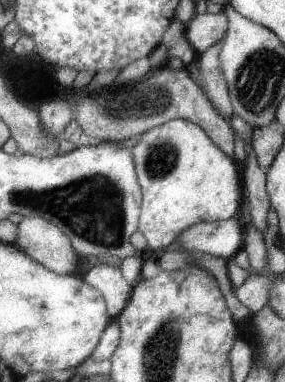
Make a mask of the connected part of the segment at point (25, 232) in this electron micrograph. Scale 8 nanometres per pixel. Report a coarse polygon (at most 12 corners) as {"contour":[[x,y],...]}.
{"contour":[[24,217],[18,244],[62,275],[81,274],[82,256],[62,227]]}

